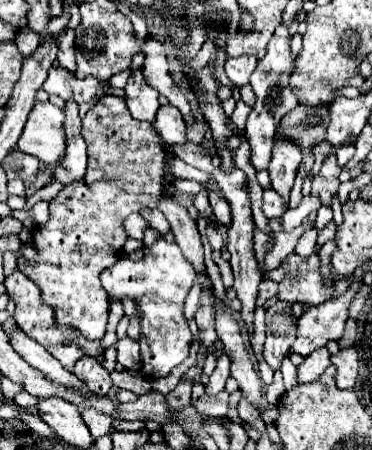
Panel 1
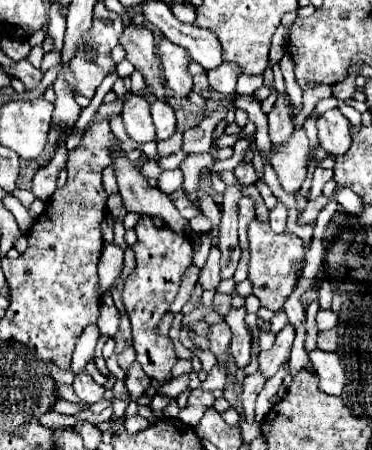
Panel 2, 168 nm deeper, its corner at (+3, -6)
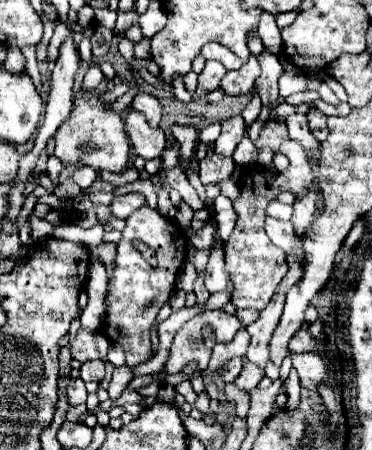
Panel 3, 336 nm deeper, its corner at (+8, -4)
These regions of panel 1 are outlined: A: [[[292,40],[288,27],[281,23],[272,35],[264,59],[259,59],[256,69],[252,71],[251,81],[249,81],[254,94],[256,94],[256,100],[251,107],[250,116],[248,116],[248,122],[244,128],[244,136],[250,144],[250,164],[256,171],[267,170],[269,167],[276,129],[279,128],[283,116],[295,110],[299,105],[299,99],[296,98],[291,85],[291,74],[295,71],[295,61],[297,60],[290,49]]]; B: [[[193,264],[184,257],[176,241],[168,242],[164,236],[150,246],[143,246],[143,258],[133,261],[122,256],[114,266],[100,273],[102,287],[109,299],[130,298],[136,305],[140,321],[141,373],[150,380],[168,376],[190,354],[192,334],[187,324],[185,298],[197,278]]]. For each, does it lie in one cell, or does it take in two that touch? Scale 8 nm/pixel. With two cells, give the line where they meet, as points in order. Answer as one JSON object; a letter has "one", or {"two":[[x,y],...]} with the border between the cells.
{"A":"one","B":"one"}

